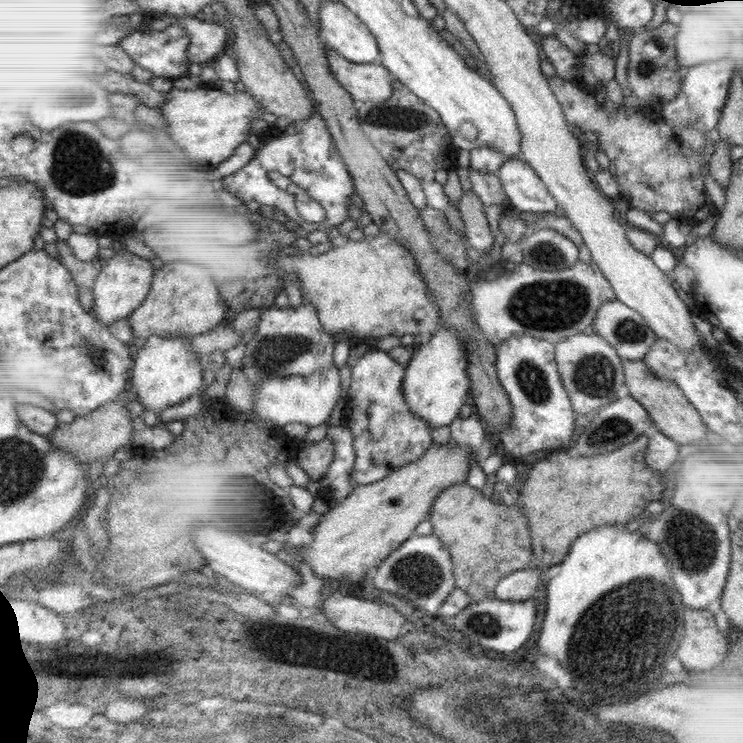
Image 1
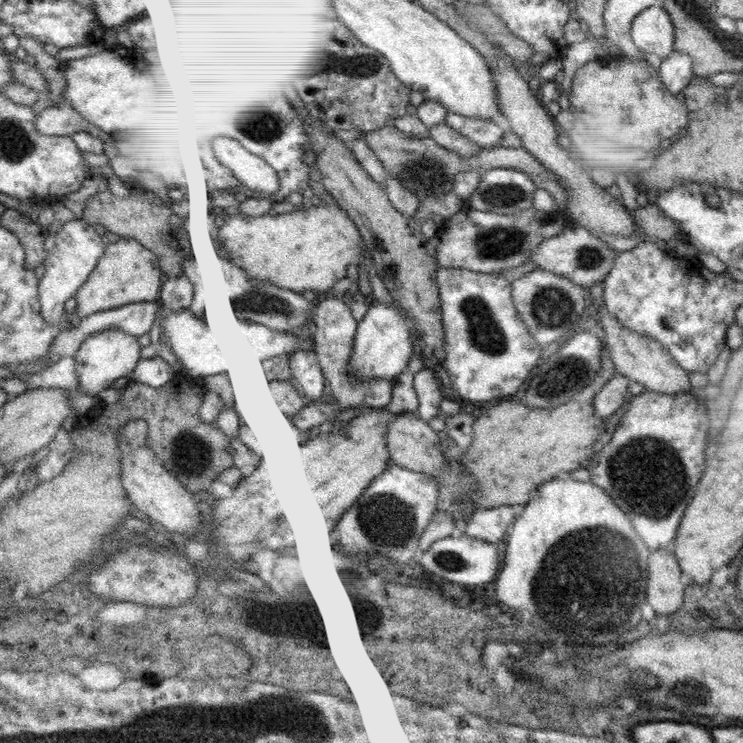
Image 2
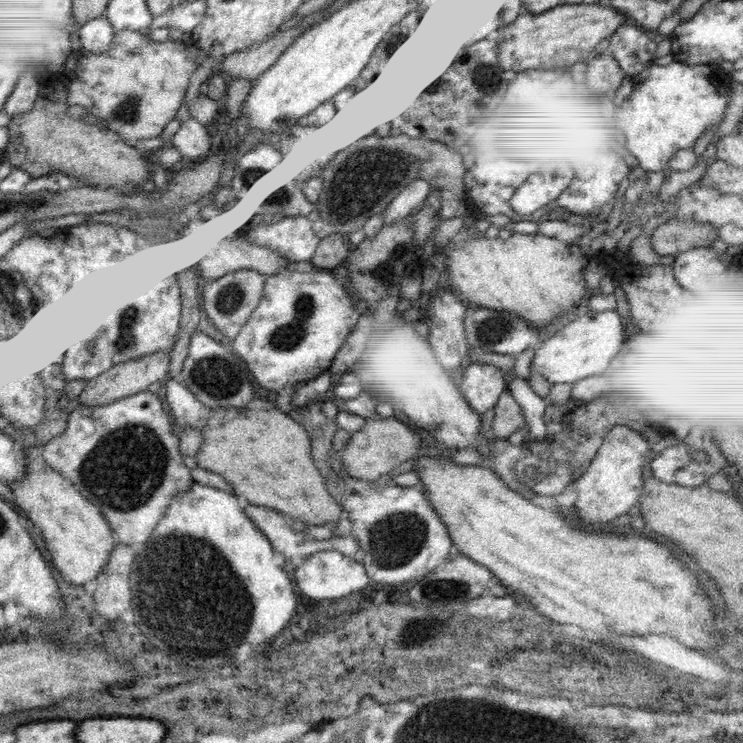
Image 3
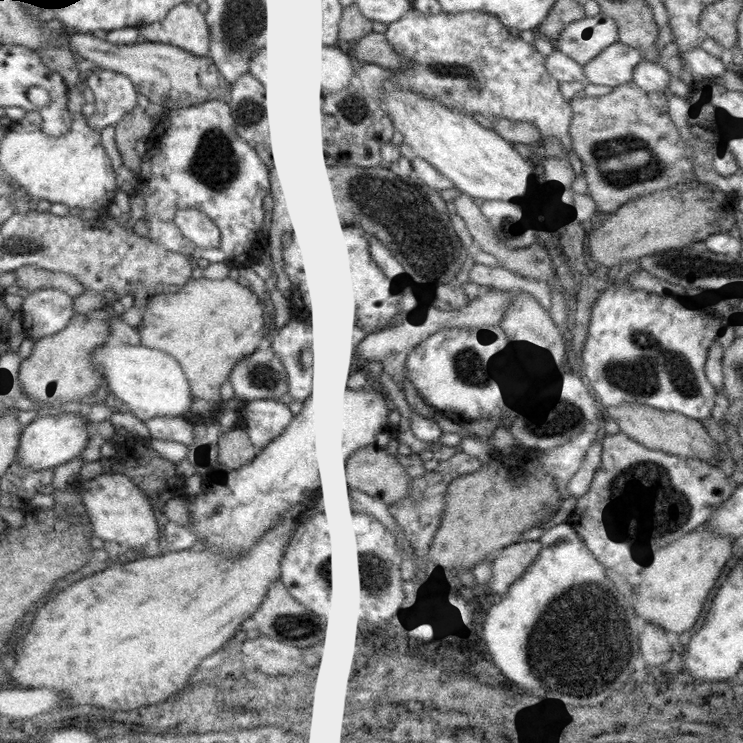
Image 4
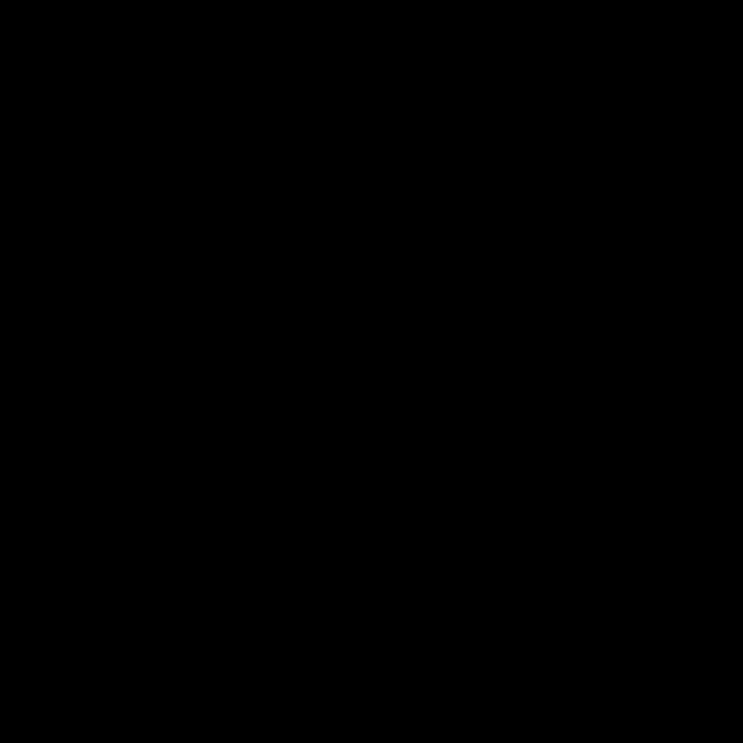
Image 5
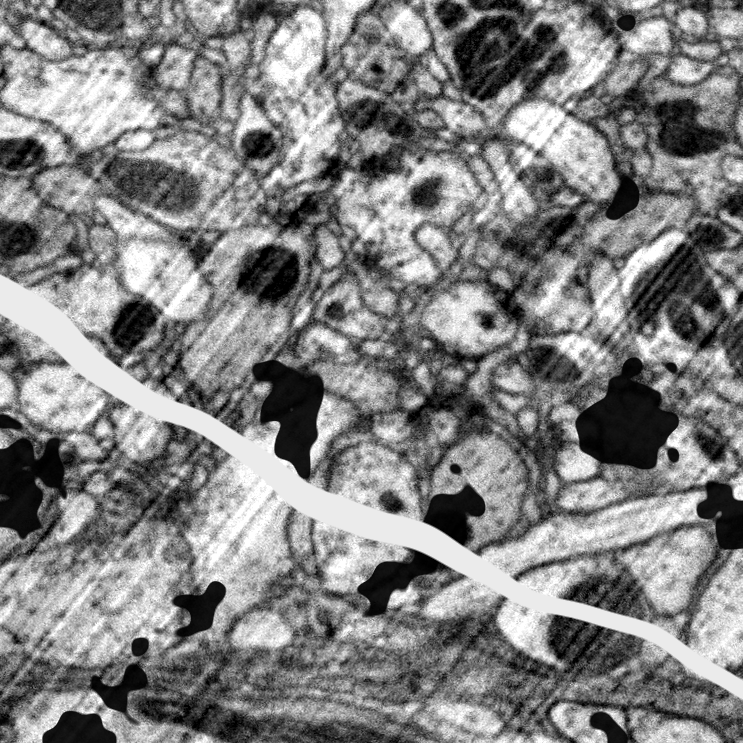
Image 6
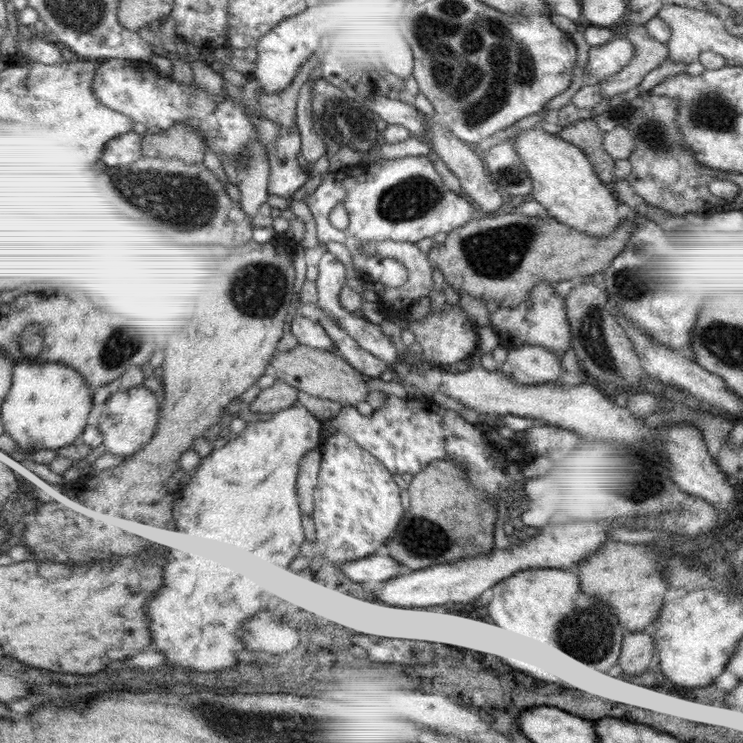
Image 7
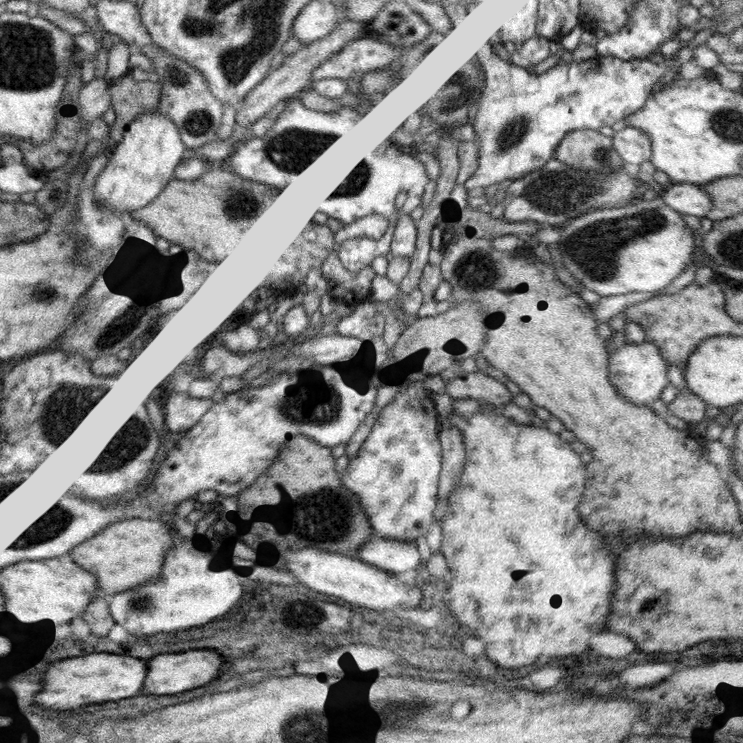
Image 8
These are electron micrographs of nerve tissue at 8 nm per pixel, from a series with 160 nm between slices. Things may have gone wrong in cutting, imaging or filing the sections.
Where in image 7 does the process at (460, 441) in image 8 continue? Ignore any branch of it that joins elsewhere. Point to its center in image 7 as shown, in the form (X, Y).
(309, 465)

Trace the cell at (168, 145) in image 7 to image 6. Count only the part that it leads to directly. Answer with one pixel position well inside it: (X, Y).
(203, 92)

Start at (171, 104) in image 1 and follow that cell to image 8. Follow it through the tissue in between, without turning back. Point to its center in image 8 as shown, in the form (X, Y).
(696, 131)

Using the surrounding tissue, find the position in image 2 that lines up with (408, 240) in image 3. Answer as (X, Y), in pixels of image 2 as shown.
(372, 233)

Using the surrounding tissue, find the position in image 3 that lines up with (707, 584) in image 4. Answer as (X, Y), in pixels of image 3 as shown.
(61, 542)

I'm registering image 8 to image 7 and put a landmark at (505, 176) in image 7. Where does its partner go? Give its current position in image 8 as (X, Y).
(206, 126)

